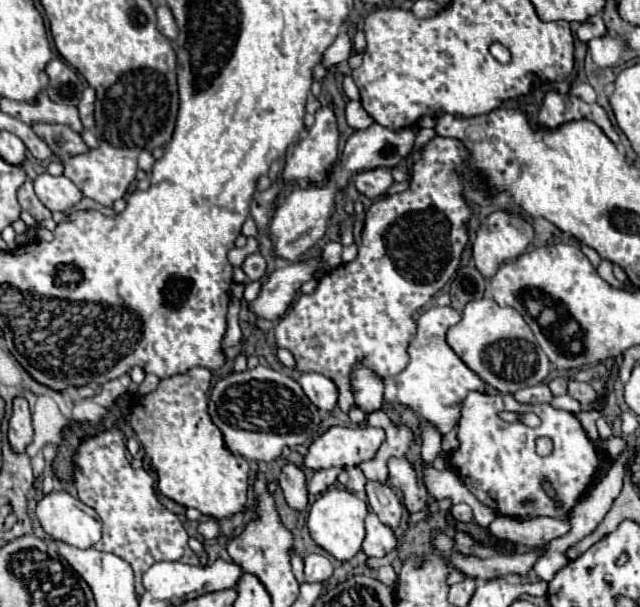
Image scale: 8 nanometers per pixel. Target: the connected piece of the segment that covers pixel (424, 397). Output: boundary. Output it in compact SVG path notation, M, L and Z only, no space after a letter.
M430 307L416 321L416 335L408 345L410 363L394 377L384 379L384 401L400 403L414 409L442 433L448 433L460 419L460 407L468 391L484 391L484 381L466 367L466 363L446 343L446 331L460 321L460 313L452 307Z

